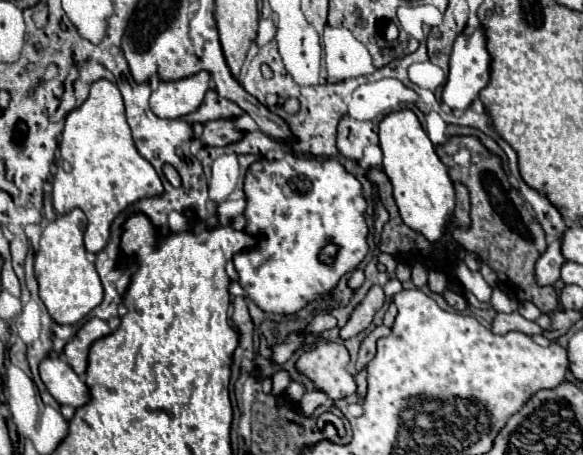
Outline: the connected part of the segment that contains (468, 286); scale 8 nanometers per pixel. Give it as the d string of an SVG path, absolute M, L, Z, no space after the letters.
M458 260L458 262L456 262L456 268L454 268L454 274L456 274L456 278L462 282L464 290L472 292L480 302L488 302L488 300L490 300L492 288L484 282L484 278L482 278L480 272L470 270L462 260Z

